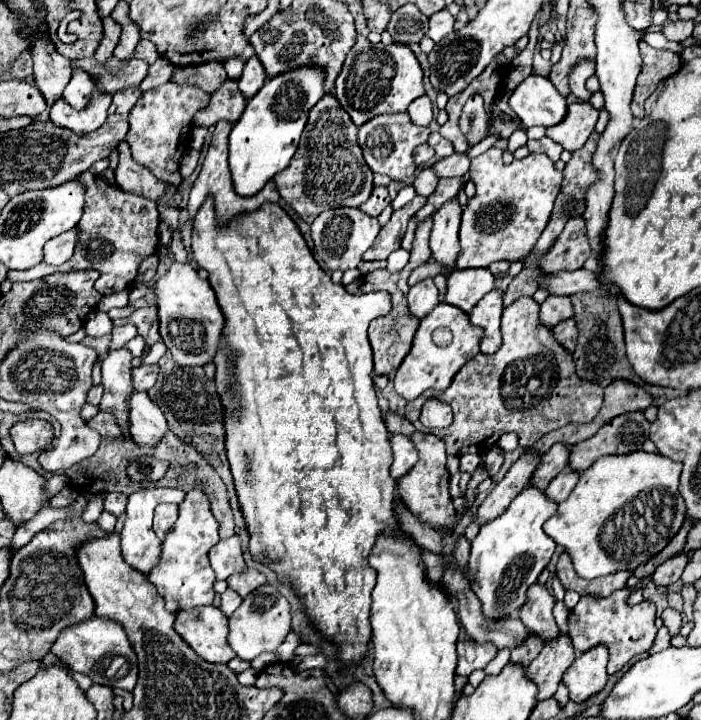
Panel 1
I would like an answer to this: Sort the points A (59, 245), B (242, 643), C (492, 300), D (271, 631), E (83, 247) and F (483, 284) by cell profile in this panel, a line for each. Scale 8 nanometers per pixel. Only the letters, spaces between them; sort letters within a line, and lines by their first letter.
A
B D
C
E
F

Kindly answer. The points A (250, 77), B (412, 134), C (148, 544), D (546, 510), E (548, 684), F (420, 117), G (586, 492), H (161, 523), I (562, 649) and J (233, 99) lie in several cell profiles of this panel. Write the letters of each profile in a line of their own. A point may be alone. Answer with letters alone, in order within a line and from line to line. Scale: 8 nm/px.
A
B
C
D
E I
F
G
H
J

